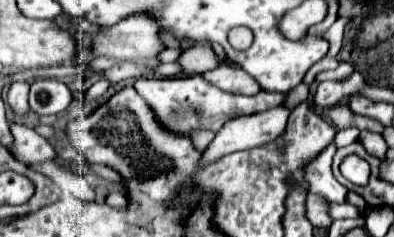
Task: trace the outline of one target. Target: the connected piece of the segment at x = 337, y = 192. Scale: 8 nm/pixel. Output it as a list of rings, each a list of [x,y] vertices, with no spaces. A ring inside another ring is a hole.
[[[335,144],[325,148],[307,168],[305,168],[305,178],[309,182],[309,190],[313,194],[325,196],[329,202],[347,202],[349,190],[339,184],[331,172],[331,162],[335,156]]]

